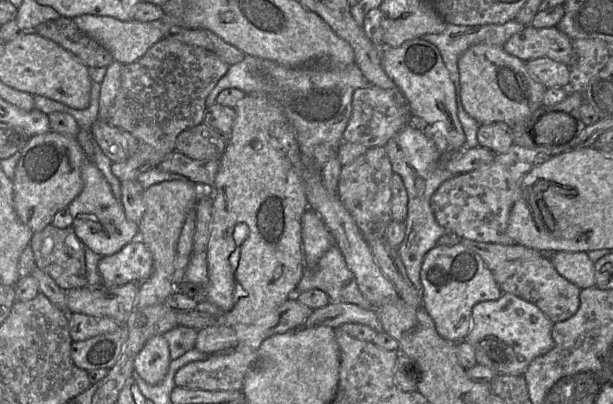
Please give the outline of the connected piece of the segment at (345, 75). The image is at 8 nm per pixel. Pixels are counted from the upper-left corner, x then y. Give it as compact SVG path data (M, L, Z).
M254 56L231 65L206 99L206 106L216 103L219 93L236 88L245 94L260 95L278 106L293 127L302 156L312 160L320 172L322 165L336 154L351 117L353 93L370 85L361 69L350 65L341 69L321 68L314 65L290 68Z

